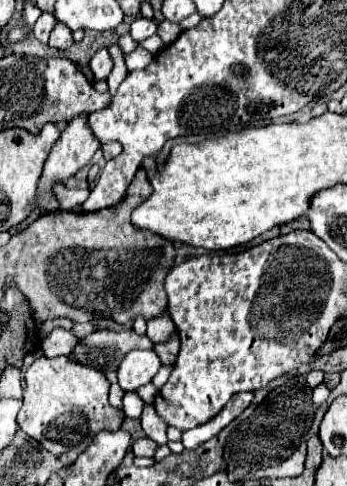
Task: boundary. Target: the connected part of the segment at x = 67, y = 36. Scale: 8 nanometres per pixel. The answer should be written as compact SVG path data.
M57 23L57 25L53 27L53 31L51 31L49 45L51 45L51 47L57 47L57 49L61 49L61 51L67 51L67 49L73 45L73 33L69 31L69 27Z

